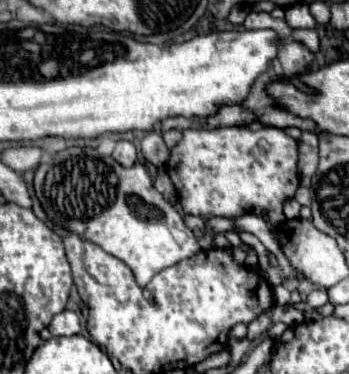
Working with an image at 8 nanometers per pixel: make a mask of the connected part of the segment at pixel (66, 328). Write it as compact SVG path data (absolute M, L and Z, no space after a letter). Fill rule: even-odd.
M64 310L52 318L48 330L52 336L74 336L80 334L80 320L72 310Z

